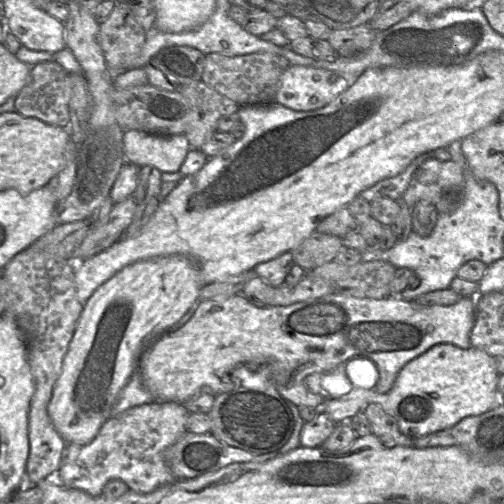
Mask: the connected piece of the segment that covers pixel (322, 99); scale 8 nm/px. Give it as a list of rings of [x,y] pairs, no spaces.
[[[290,65],[282,74],[275,103],[295,111],[325,107],[347,90],[349,83],[334,71]]]

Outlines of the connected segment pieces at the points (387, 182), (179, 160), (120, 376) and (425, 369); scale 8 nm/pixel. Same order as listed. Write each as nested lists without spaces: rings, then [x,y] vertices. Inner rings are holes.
[[[426,152],[419,155],[400,174],[376,183],[362,191],[359,195],[369,202],[381,197],[400,200],[409,186],[413,174],[427,159],[435,159],[434,154],[432,152]]]
[[[139,130],[124,131],[123,144],[126,162],[151,165],[162,173],[179,171],[191,148],[185,134],[162,136]]]
[[[174,254],[127,265],[95,290],[83,305],[47,407],[53,426],[67,444],[85,445],[95,438],[102,425],[111,417],[111,410],[122,389],[138,371],[143,351],[170,332],[169,328],[196,306],[202,286],[194,262],[187,256]]]
[[[437,344],[399,371],[382,405],[396,418],[402,433],[413,439],[423,437],[494,408],[501,401],[497,391],[499,375],[495,358],[484,350]]]

